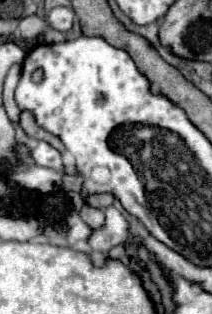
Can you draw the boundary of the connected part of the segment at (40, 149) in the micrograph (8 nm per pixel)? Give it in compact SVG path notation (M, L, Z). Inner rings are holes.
M37 141L35 147L31 149L31 155L33 155L35 165L55 169L57 173L63 173L63 169L65 169L61 153L55 147L51 147L47 141Z

